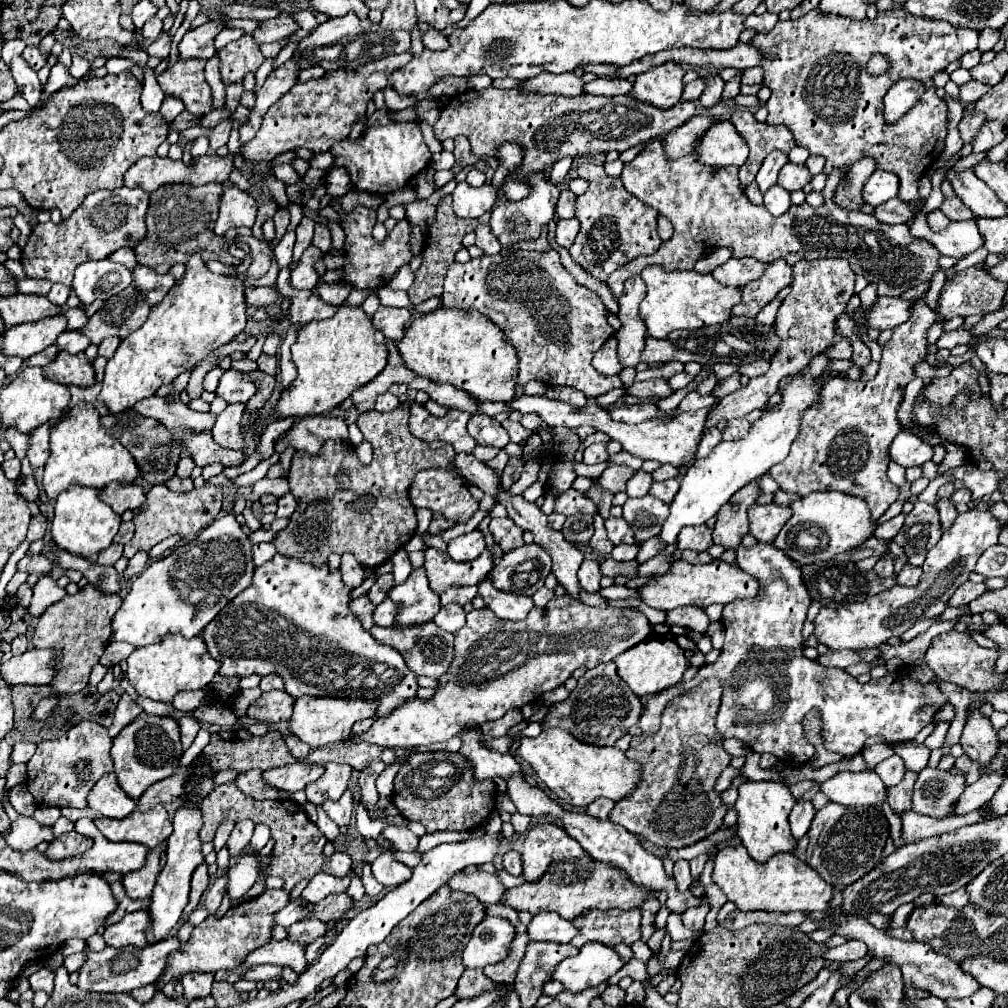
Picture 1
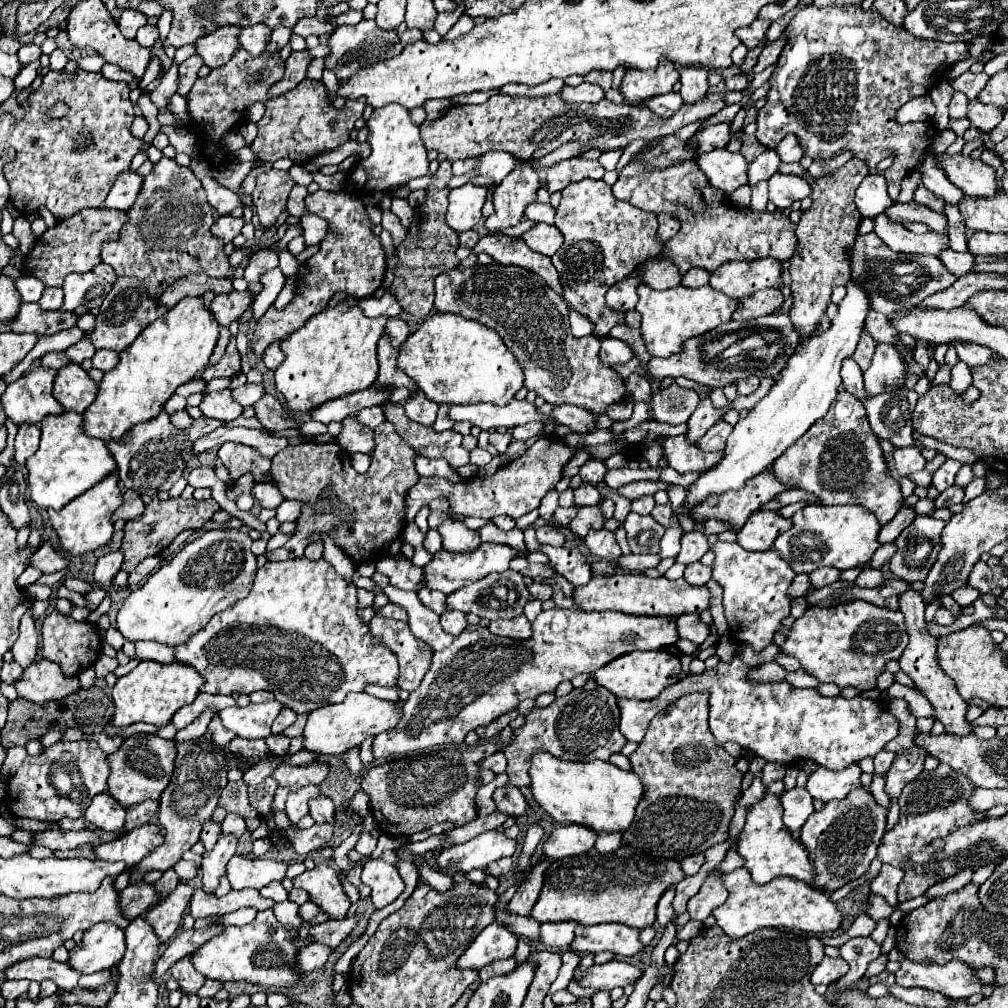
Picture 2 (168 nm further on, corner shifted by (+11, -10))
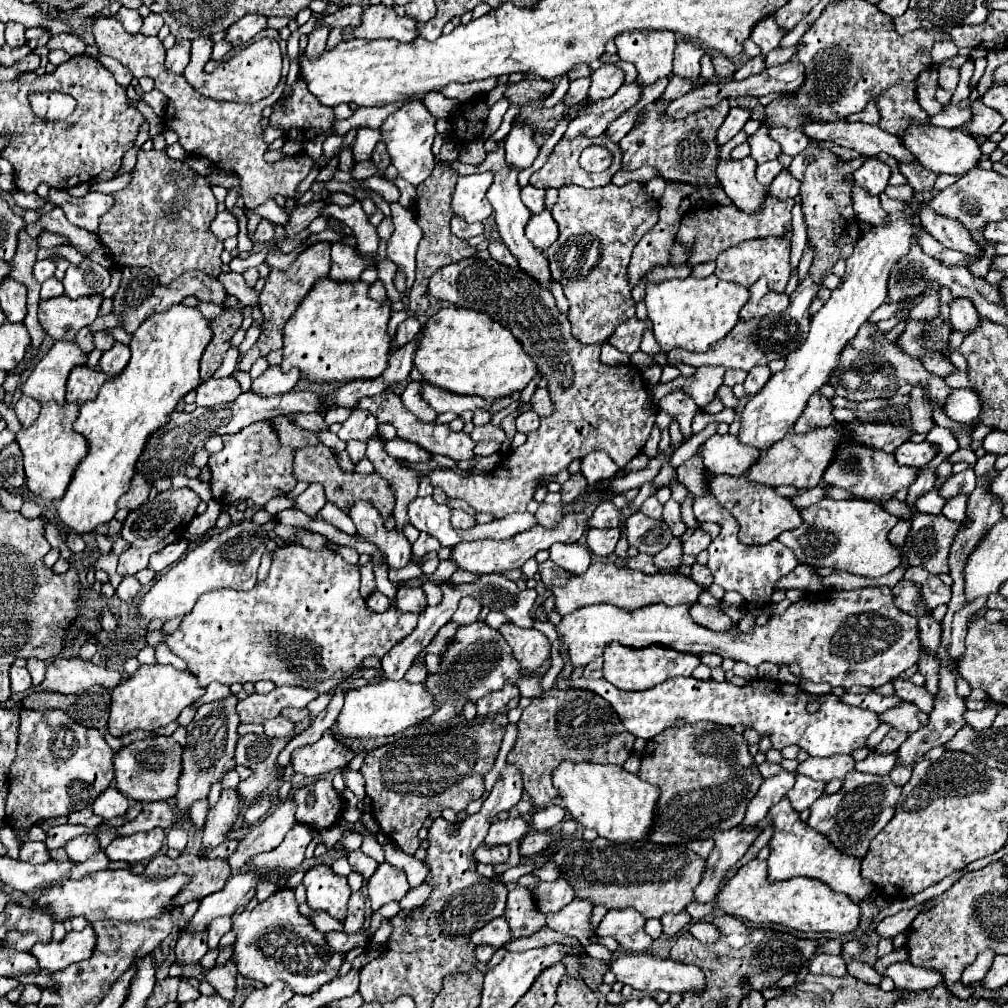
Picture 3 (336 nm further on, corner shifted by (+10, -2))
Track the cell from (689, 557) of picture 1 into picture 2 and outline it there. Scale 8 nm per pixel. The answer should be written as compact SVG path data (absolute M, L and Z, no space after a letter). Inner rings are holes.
M695 562L695 564L689 564L687 570L685 570L685 580L691 584L691 586L705 586L711 578L711 568L709 566L703 566L701 562Z

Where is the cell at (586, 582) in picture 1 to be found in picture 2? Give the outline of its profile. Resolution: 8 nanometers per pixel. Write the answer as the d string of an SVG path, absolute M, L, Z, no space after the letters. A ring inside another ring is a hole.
M541 546L541 552L549 556L553 570L563 578L567 578L573 586L583 586L591 580L591 568L581 552L553 546Z

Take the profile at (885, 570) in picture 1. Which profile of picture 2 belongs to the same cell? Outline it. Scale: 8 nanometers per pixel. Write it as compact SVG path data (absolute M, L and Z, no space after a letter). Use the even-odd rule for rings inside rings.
M889 542L889 544L881 544L879 546L879 550L875 552L875 558L871 560L871 566L873 568L881 568L885 562L889 562L891 560L891 556L895 554L895 542Z

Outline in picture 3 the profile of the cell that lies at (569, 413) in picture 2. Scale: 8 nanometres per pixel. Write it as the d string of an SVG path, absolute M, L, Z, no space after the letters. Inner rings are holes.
M536 388L530 402L534 406L534 412L538 412L540 416L548 416L548 414L554 412L554 402L550 400L550 394L548 394L546 388Z

